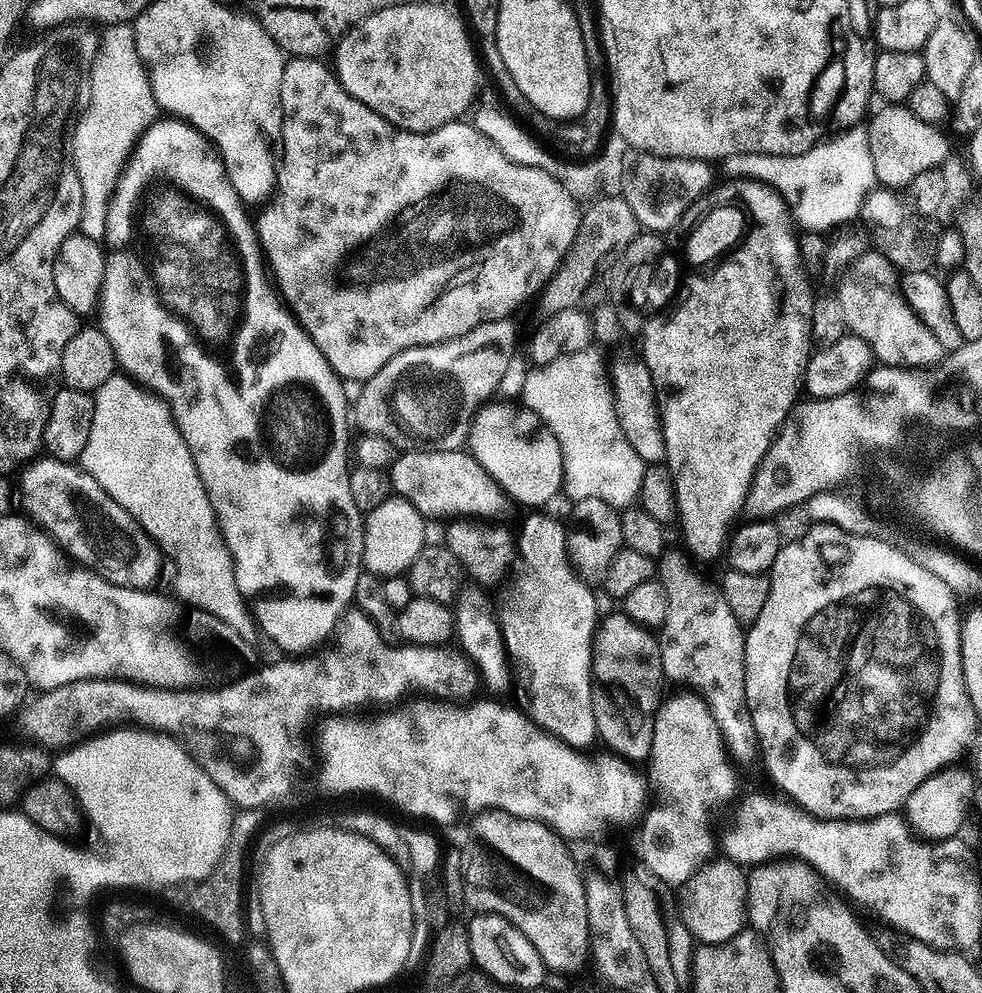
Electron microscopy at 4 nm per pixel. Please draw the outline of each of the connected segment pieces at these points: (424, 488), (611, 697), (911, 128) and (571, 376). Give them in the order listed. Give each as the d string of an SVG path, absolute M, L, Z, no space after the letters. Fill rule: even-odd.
M464 450L455 452L422 452L422 458L426 458L426 466L424 466L424 484L416 482L414 488L414 498L407 500L413 504L416 498L420 496L420 504L417 510L426 518L432 516L444 516L450 512L452 514L463 514L468 518L492 518L496 511L505 503L506 497L499 486L492 481L484 480L488 471L476 461L475 456ZM422 496L426 498L424 508L422 509Z
M621 611L606 616L597 629L593 645L593 677L610 686L608 692L600 694L600 702L608 704L608 708L620 708L620 704L628 708L632 696L624 696L624 688L630 688L638 690L642 710L651 710L655 714L662 700L660 686L664 683L659 639Z
M911 112L909 116L896 116L900 120L900 132L876 132L876 124L867 121L871 157L874 160L874 174L877 185L885 189L904 190L908 183L931 168L939 169L948 156L948 140L939 132L936 124L927 124L920 128Z
M596 346L578 350L578 354L568 354L550 364L533 367L524 383L522 404L538 414L540 421L558 438L558 446L564 455L563 487L572 495L573 501L602 498L602 502L617 510L623 510L637 501L646 465L626 441L618 424L610 381L606 375L606 360L600 357Z

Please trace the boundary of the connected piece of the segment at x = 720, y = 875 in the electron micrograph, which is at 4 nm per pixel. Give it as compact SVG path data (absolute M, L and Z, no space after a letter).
M714 858L683 884L680 916L700 944L721 944L745 931L748 915L748 877L745 869L727 858Z

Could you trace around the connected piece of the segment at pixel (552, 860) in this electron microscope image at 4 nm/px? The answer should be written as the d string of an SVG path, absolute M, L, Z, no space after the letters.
M483 811L473 820L476 821L472 824L472 832L477 836L476 844L480 848L474 849L472 853L469 851L466 856L467 863L464 865L464 904L467 905L467 907L472 907L473 909L471 911L473 913L491 914L508 920L532 943L534 950L538 950L544 967L549 973L576 972L584 963L587 962L588 964L590 960L590 935L587 920L586 880L583 875L580 877L580 868L576 865L575 858L568 853L567 847L569 847L569 845L565 843L549 825L540 823L537 820L522 820L503 811Z

